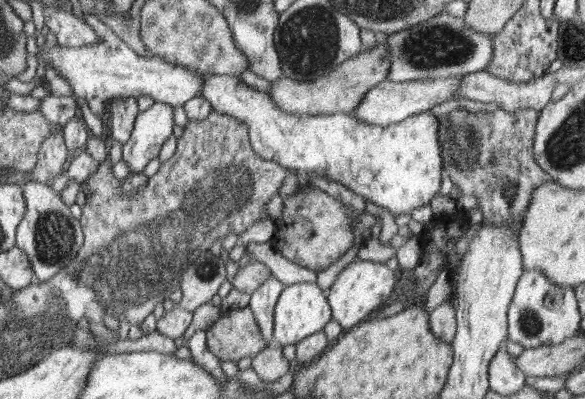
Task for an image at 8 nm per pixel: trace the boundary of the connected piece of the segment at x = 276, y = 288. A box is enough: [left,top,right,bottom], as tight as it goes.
[249,275,285,346]

